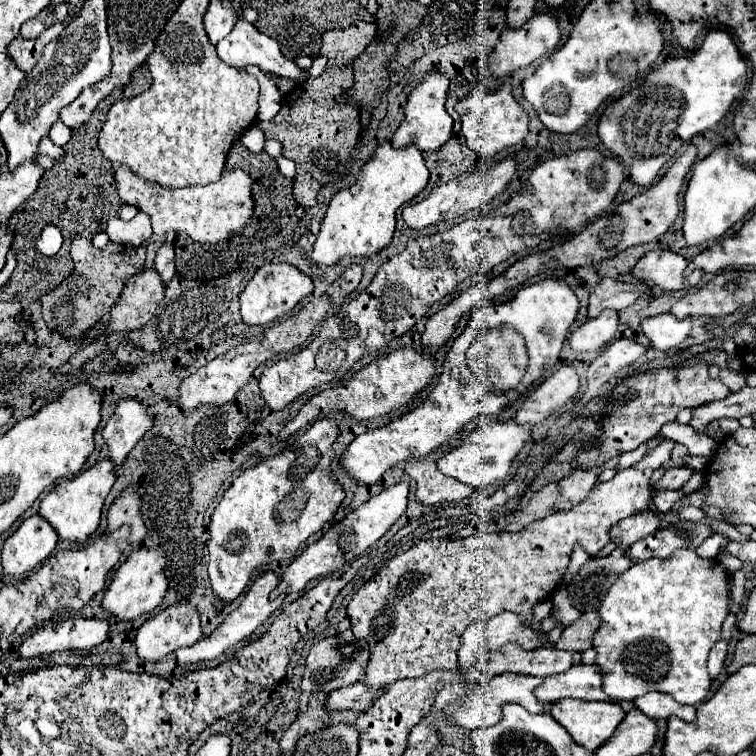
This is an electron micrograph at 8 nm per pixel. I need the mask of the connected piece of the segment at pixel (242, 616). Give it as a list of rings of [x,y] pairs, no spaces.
[[[266,572],[266,574],[262,574],[260,578],[256,578],[254,580],[254,584],[250,586],[250,590],[244,594],[244,598],[242,598],[242,602],[240,602],[240,606],[210,634],[210,636],[206,636],[206,638],[202,638],[202,640],[198,640],[194,646],[188,646],[188,648],[178,648],[178,652],[176,652],[176,658],[178,658],[178,668],[186,668],[186,666],[190,666],[190,664],[196,664],[196,662],[208,662],[208,660],[216,660],[216,658],[220,658],[226,650],[230,650],[230,648],[236,648],[242,640],[246,640],[246,638],[250,638],[266,620],[268,620],[268,616],[276,610],[276,602],[270,602],[268,600],[268,596],[270,596],[270,592],[274,590],[278,586],[278,576],[274,574],[274,572]]]

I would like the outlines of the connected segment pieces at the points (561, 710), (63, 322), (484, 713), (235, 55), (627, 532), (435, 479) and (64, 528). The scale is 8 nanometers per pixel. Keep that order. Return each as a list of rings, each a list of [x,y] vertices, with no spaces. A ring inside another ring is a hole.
[[[574,698],[554,702],[550,714],[568,730],[576,744],[590,752],[598,750],[626,716],[618,702],[584,702]]]
[[[80,236],[74,238],[70,254],[76,266],[74,272],[58,288],[44,294],[40,302],[44,322],[52,332],[58,332],[66,340],[78,340],[114,306],[124,286],[124,280],[134,276],[144,266],[146,248],[134,248],[126,244],[108,244],[104,248],[94,248],[90,240]]]
[[[512,672],[498,674],[486,686],[474,686],[468,692],[466,700],[452,714],[452,722],[458,724],[458,726],[464,726],[464,728],[470,728],[470,730],[484,728],[484,726],[494,726],[494,724],[498,724],[498,720],[502,720],[502,704],[508,704],[508,702],[520,704],[528,712],[542,714],[546,706],[540,700],[536,700],[536,696],[534,696],[534,690],[536,690],[536,686],[542,684],[542,680],[544,678],[540,678],[540,676],[526,676],[526,674],[512,674]]]
[[[242,4],[236,6],[234,10],[236,10],[236,16],[238,16],[238,20],[236,20],[236,24],[234,24],[234,30],[230,32],[228,38],[224,38],[224,40],[220,40],[220,42],[216,44],[218,56],[220,56],[226,64],[236,66],[236,68],[244,68],[244,66],[254,64],[254,66],[260,66],[262,70],[270,70],[270,72],[280,74],[280,76],[284,76],[284,78],[290,78],[290,80],[294,80],[294,82],[304,82],[304,80],[308,80],[306,72],[304,72],[302,68],[298,68],[296,62],[290,62],[290,60],[286,60],[286,58],[280,54],[280,48],[278,48],[278,42],[276,42],[276,40],[272,40],[272,38],[268,38],[266,34],[258,32],[258,30],[242,16],[242,12],[244,12],[244,6],[242,6]]]
[[[648,510],[648,512],[630,516],[626,520],[620,520],[618,524],[614,524],[614,528],[610,528],[610,542],[614,542],[616,546],[622,546],[622,548],[630,548],[638,540],[656,532],[658,526],[660,526],[658,516]]]
[[[412,460],[406,464],[406,476],[410,480],[414,480],[416,484],[416,498],[420,504],[424,506],[434,506],[434,504],[442,504],[442,502],[452,502],[458,504],[462,500],[466,500],[470,496],[470,492],[466,490],[466,486],[458,486],[460,482],[454,478],[444,476],[438,468],[436,462],[426,462],[426,460]]]
[[[104,458],[104,460],[96,462],[92,468],[78,474],[76,478],[64,480],[62,484],[58,484],[40,502],[38,514],[54,528],[54,532],[58,534],[60,540],[72,542],[72,544],[84,544],[98,528],[102,506],[104,506],[104,500],[114,484],[114,480],[116,480],[114,478],[114,464],[110,464],[110,460]]]

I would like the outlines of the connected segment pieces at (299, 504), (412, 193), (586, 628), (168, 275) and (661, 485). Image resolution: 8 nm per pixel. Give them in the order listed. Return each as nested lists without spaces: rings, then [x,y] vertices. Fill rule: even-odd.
[[[318,420],[314,422],[304,434],[300,434],[282,454],[274,458],[266,458],[258,462],[256,466],[244,470],[234,484],[224,492],[220,504],[216,506],[212,518],[210,518],[210,560],[208,560],[208,576],[210,584],[214,588],[214,594],[222,604],[230,604],[236,600],[248,580],[250,574],[260,568],[274,562],[290,560],[298,552],[298,548],[314,534],[318,534],[326,522],[330,522],[344,500],[344,490],[340,484],[330,476],[330,464],[334,460],[332,444],[338,436],[338,428],[332,420]]]
[[[390,142],[380,144],[372,160],[364,164],[358,182],[340,190],[332,198],[322,220],[320,234],[314,242],[312,260],[318,266],[334,266],[344,256],[368,258],[384,250],[390,244],[396,228],[396,210],[416,198],[426,188],[428,178],[430,172],[418,148],[408,146],[404,150],[394,150]]]
[[[586,612],[582,614],[574,624],[566,626],[560,640],[554,644],[558,650],[574,650],[584,652],[592,648],[592,636],[600,626],[598,612]]]
[[[166,242],[160,246],[160,252],[156,254],[154,268],[158,270],[160,278],[164,284],[168,284],[176,276],[176,266],[174,266],[174,248],[172,242]]]
[[[668,468],[666,474],[654,484],[654,490],[680,490],[690,474],[690,468]]]

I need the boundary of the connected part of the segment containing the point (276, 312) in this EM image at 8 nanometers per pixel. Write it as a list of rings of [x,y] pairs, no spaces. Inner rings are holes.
[[[264,264],[240,294],[240,314],[246,324],[270,324],[288,314],[304,296],[312,292],[312,280],[292,264]]]

